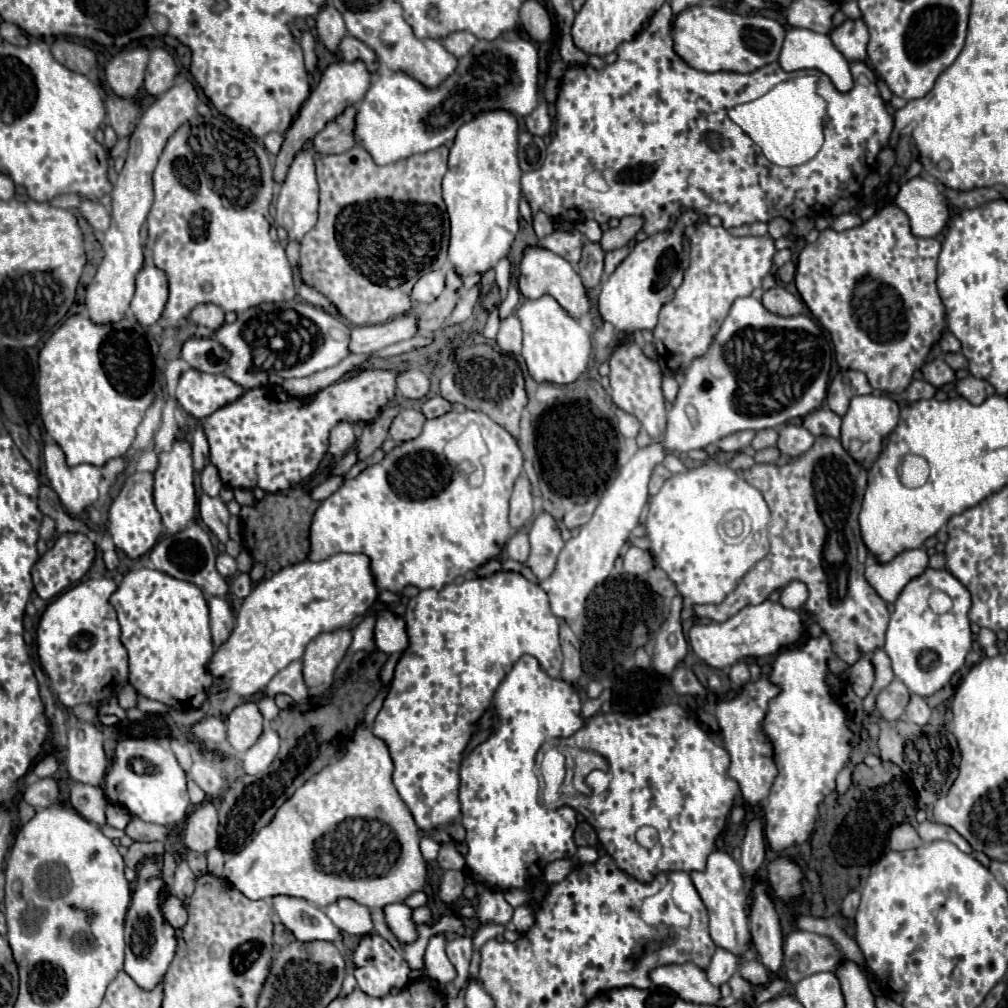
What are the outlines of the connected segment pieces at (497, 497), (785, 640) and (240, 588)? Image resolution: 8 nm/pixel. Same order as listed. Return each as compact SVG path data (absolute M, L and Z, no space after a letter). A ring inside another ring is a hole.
M446 412L440 418L426 420L424 430L418 438L398 444L384 456L382 462L366 466L356 478L346 480L330 498L322 500L312 524L310 524L310 552L308 560L320 562L338 552L360 552L370 558L370 572L378 590L402 592L406 586L436 588L452 584L454 578L464 576L468 570L476 570L488 560L496 558L506 540L514 534L508 524L508 500L516 478L522 474L522 450L516 440L484 412ZM476 422L486 440L488 452L480 458L480 482L472 486L444 456L444 444L470 424Z
M762 602L758 606L746 606L736 616L728 618L726 622L708 622L708 624L694 624L690 630L692 648L698 658L702 658L712 668L726 668L738 662L740 658L760 658L768 654L776 654L780 648L796 644L802 634L806 632L804 622L808 620L808 612L784 608L780 602Z
M242 572L242 574L238 574L234 580L232 580L232 594L234 596L238 596L238 598L246 598L248 594L250 594L250 590L252 590L252 582L250 582L250 574L246 574L246 572Z

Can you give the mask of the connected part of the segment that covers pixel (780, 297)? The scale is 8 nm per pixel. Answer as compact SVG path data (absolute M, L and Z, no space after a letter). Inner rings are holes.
M774 286L770 290L764 290L762 304L770 312L780 314L780 316L796 316L796 314L802 314L802 302L794 294L790 294L788 290L784 290L782 286Z

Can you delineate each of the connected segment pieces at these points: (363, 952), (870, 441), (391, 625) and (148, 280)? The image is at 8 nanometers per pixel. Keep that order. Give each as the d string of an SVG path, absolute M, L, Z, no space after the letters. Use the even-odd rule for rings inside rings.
M368 934L354 952L354 976L368 996L386 996L392 988L408 984L410 966L380 934Z
M868 394L868 396L856 396L856 398L852 398L848 412L842 416L842 428L840 428L840 442L842 442L844 450L862 468L868 470L870 464L876 462L876 458L880 456L884 438L896 428L898 414L900 414L898 404L894 400L890 400L890 398L886 398L886 396Z
M388 610L376 614L374 640L376 640L376 646L390 656L390 660L386 662L386 666L380 672L382 684L388 686L392 680L392 674L394 674L396 658L400 658L400 654L404 652L404 646L408 646L408 636L404 634L404 620L394 616Z
M144 266L136 274L136 294L132 298L130 310L140 324L156 324L164 312L164 302L168 300L168 280L156 266Z

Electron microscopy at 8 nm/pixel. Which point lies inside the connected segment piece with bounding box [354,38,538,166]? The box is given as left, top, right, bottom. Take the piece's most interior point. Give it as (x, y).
(398, 118)

